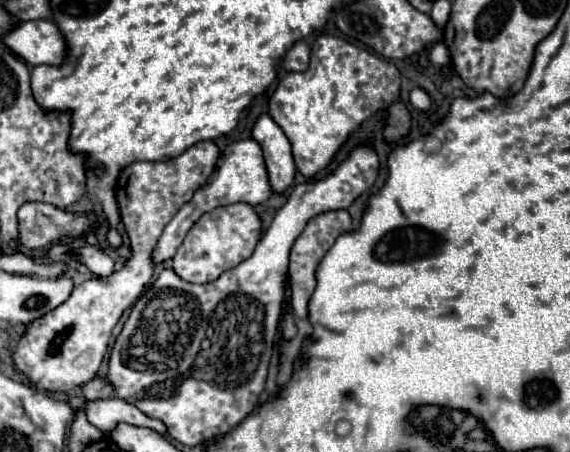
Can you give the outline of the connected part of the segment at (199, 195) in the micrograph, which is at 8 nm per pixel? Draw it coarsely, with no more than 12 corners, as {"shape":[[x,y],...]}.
{"shape":[[230,143],[208,183],[172,217],[152,253],[176,255],[208,211],[270,197],[262,149]]}

